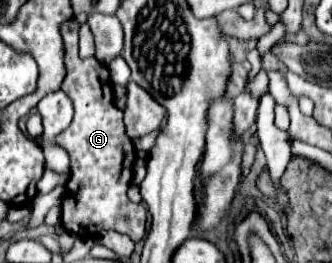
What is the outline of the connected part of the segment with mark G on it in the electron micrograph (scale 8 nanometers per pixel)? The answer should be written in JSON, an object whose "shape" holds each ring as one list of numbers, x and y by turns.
{"shape":[[75,19,61,23,59,31,65,45,65,79,61,89,71,97,75,115,71,125,55,137,55,143,63,147,71,157,71,177,65,185,65,197,61,203,63,227,75,235,87,235,101,229,113,229,129,235,135,243,145,237,147,211,143,205,135,205,127,199,127,187,131,185,133,169,133,143,123,127,123,111,113,103,113,89,109,81,109,69,95,57,81,59,75,43]]}

